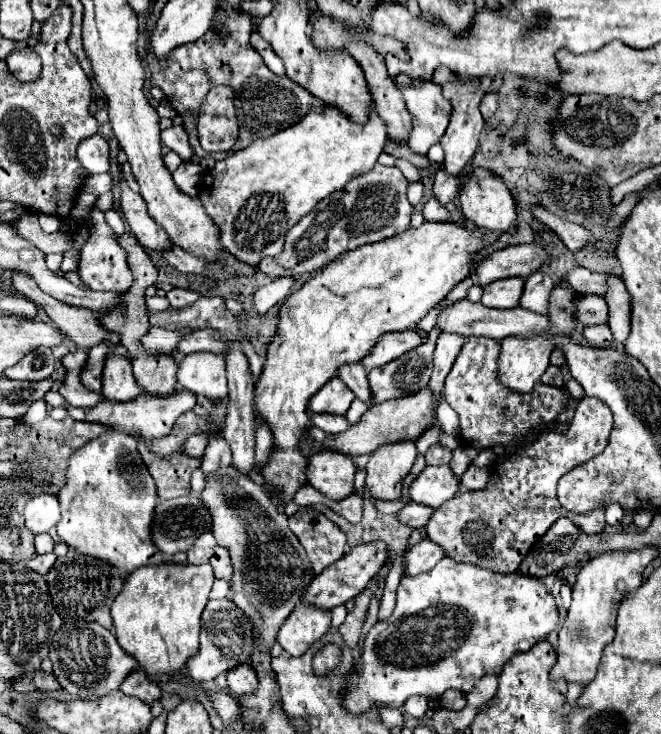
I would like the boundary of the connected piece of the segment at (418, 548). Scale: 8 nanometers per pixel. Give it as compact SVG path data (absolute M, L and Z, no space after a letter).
M422 540L420 544L416 544L414 548L410 548L406 552L406 572L408 576L416 576L420 572L426 572L430 568L434 568L436 562L440 562L440 558L444 558L444 550L438 544L432 544L432 540Z

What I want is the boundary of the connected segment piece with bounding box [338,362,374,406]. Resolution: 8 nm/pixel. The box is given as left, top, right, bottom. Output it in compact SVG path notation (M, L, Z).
M360 362L358 364L342 366L338 370L338 378L356 394L356 398L360 398L362 402L366 402L368 406L374 404L372 390L368 388L368 374L366 374L366 370L364 370L364 366Z

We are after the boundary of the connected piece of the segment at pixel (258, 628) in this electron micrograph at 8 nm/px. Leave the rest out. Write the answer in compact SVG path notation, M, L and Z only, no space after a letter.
M232 464L220 468L212 480L206 480L202 500L212 516L212 536L230 552L232 558L232 600L254 624L254 644L260 652L272 648L280 626L300 604L304 588L314 580L310 560L288 528L288 516L268 496L268 492L250 476L236 472Z

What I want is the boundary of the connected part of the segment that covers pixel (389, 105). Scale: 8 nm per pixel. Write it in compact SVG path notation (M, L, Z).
M350 44L348 52L356 58L356 62L362 66L366 74L370 92L374 96L376 112L384 120L388 136L392 140L406 140L412 128L410 114L406 110L402 92L396 88L394 80L386 72L384 58L380 58L376 50L372 50L366 44Z

